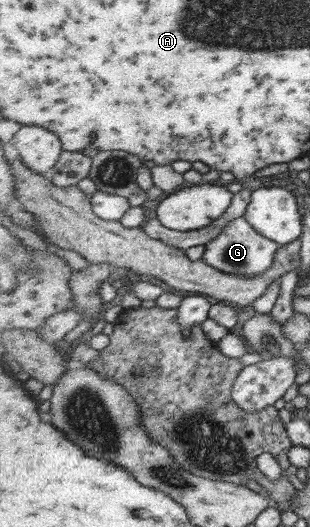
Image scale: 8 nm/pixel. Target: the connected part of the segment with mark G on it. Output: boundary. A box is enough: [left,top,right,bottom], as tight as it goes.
[203,216,282,277]

